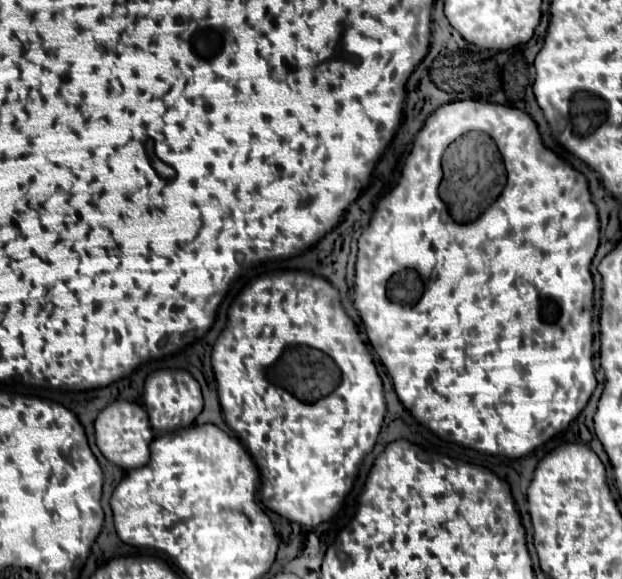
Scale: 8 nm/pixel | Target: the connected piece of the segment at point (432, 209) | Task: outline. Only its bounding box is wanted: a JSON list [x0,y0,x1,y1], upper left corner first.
[353,100,599,458]

